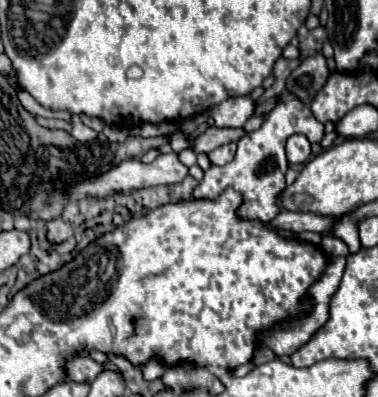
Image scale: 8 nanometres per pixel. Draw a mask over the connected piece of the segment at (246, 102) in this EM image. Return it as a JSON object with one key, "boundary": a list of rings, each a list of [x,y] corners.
{"boundary":[[[242,96],[242,98],[228,98],[216,106],[212,106],[208,110],[208,114],[214,120],[214,126],[222,128],[222,126],[244,126],[246,120],[254,114],[256,110],[256,102],[250,96]]]}

